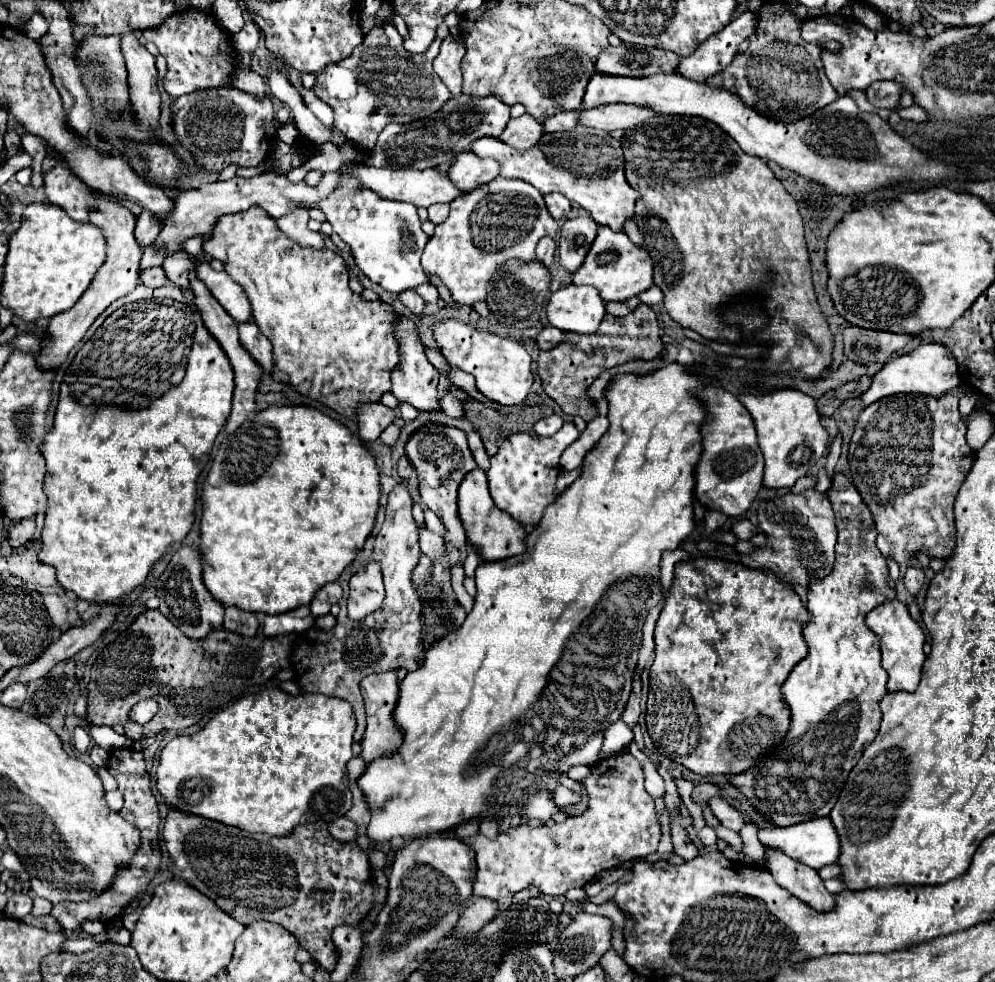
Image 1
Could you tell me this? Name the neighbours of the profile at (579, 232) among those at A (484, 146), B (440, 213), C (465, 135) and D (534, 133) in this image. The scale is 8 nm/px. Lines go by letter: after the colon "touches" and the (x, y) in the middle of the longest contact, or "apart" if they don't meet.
A: touches (594, 219)
B: apart
C: apart
D: apart

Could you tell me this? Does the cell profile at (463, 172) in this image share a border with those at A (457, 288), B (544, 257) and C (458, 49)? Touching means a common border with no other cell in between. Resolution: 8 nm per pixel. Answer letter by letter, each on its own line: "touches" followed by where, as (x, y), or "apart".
A: touches (480, 185)
B: apart
C: apart

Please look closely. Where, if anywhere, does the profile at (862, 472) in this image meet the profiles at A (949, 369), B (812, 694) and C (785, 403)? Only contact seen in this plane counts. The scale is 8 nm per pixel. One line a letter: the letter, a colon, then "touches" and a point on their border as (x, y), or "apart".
A: touches (907, 393)
B: touches (872, 516)
C: apart

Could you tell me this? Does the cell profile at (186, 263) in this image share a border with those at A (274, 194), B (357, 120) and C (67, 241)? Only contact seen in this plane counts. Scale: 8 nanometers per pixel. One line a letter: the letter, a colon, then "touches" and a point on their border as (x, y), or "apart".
A: touches (171, 254)
B: apart
C: apart

